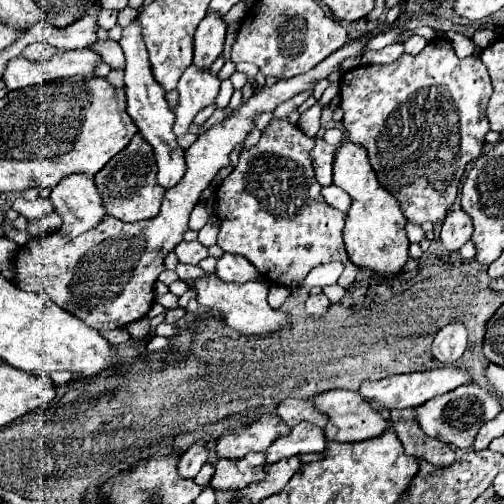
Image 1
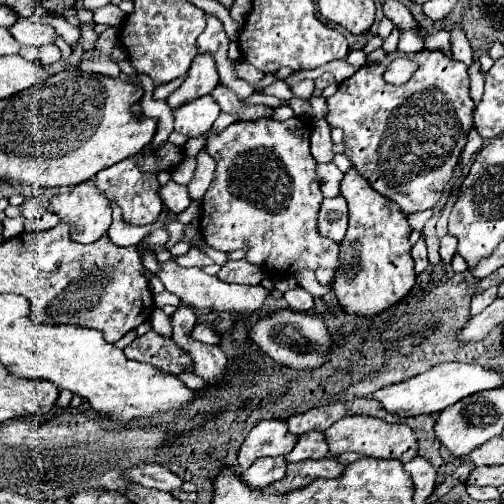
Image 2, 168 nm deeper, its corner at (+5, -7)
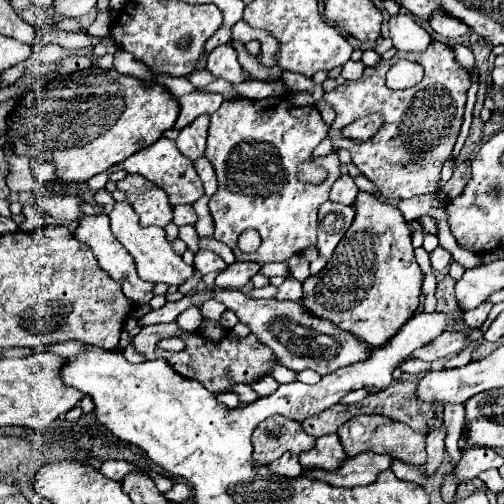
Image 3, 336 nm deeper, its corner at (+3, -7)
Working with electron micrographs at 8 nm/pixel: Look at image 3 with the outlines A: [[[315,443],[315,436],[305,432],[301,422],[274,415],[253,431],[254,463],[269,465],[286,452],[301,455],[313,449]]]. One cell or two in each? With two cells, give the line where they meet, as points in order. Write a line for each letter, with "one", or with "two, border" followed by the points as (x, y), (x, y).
A: one

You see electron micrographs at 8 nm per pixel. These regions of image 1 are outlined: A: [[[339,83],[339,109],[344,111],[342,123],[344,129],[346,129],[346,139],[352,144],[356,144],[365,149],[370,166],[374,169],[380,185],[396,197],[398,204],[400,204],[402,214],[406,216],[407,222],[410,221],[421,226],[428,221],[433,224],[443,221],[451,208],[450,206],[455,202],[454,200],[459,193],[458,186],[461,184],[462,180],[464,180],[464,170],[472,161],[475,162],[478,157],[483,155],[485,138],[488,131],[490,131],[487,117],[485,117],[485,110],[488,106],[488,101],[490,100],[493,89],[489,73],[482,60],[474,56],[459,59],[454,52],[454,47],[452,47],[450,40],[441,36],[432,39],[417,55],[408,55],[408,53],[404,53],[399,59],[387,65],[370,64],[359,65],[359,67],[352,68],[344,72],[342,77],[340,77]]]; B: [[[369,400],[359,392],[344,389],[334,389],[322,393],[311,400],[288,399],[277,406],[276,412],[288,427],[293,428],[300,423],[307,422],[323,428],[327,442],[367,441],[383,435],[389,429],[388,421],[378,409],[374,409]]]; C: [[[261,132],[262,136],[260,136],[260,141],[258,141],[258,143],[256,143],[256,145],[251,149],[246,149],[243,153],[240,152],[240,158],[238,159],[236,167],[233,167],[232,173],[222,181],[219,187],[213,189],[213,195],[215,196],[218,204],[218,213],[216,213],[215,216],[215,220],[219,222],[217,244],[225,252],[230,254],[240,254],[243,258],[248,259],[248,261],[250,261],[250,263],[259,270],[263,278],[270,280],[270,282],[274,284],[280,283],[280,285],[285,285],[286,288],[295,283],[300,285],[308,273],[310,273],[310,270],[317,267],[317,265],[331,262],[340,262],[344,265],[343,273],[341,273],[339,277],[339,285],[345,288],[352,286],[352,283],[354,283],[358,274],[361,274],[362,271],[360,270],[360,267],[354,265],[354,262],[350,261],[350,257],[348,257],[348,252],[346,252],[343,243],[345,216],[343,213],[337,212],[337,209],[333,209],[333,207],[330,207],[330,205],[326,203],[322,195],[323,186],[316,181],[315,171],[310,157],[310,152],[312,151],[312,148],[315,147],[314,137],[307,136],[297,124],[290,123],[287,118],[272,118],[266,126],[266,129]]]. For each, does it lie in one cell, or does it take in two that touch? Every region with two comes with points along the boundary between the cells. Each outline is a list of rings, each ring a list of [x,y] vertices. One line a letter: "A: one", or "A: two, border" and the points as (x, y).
A: one
B: two, border (311, 399), (313, 404), (327, 416), (324, 428)
C: one

